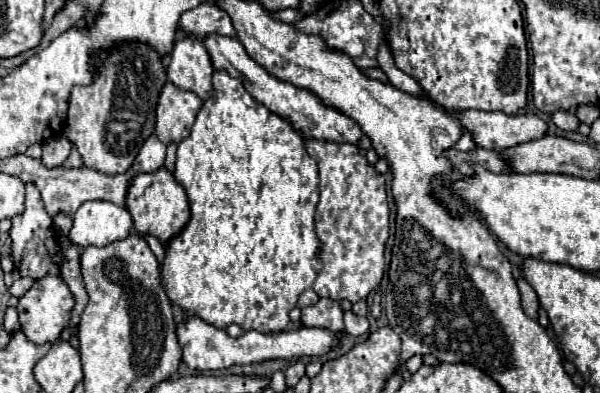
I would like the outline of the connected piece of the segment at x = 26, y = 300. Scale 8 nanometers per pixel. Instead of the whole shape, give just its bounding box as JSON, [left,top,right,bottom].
[17,274,75,344]

